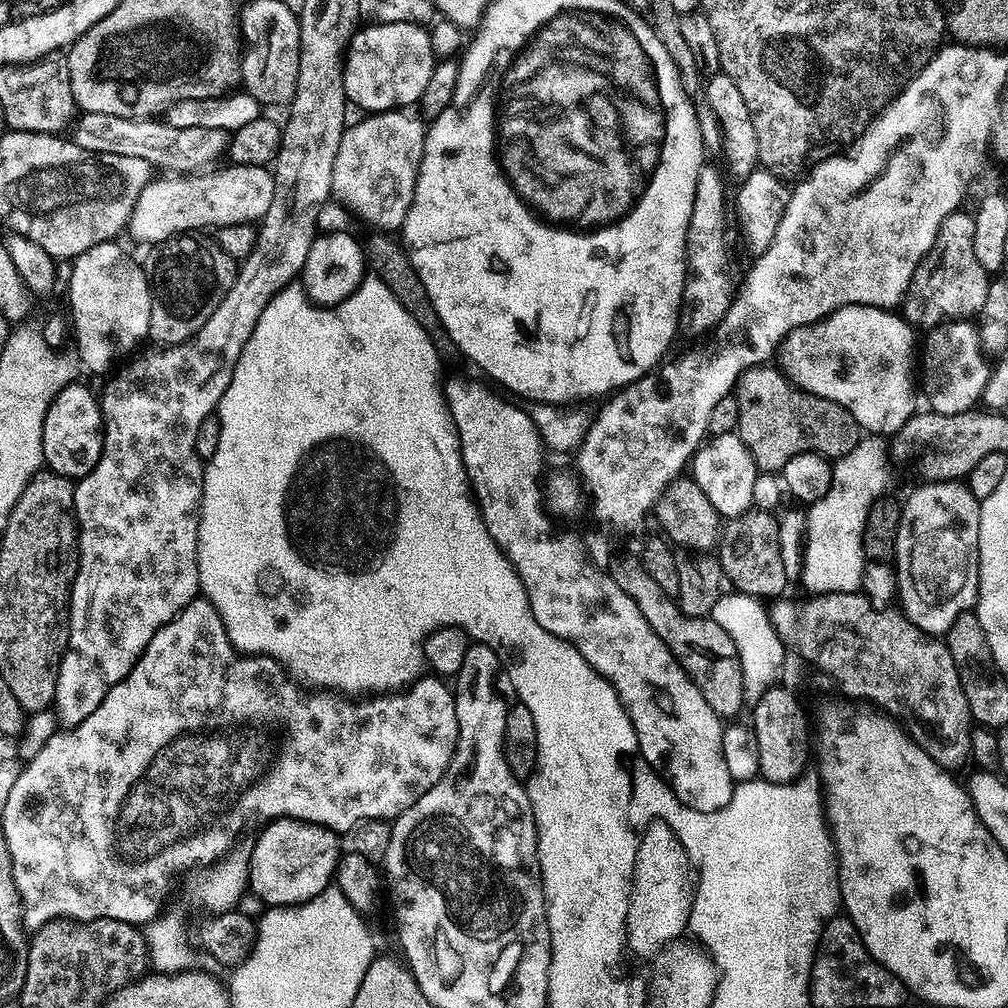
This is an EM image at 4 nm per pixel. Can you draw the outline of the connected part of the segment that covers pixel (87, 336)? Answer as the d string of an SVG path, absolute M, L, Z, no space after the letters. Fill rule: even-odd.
M117 241L92 246L71 263L68 282L72 336L76 338L79 363L92 372L108 371L118 360L123 361L149 335L154 301L148 275Z

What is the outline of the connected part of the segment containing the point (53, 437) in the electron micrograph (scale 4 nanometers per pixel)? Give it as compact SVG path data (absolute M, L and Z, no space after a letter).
M80 383L67 384L56 395L50 410L46 410L46 422L42 426L44 464L59 476L69 478L90 474L102 454L104 445L104 416L100 413L97 393L92 393L86 385Z

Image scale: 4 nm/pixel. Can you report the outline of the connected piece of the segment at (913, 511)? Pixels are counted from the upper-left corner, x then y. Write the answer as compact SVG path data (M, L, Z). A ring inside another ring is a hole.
M959 480L924 482L905 499L900 514L894 571L899 611L914 626L929 636L943 637L964 612L975 609L980 598L980 555L978 554L978 526L980 501L970 494L967 483Z

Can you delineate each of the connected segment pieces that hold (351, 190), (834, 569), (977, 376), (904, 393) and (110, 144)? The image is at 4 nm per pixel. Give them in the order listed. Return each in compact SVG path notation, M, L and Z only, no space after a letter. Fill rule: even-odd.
M408 110L374 112L360 118L364 120L357 124L349 123L334 158L332 196L384 234L395 233L395 228L396 231L403 229L416 193L426 124L419 115L411 116L410 113Z
M864 438L850 454L841 456L832 464L832 481L830 488L818 502L807 509L807 535L803 547L803 568L798 577L799 583L804 583L808 594L831 594L834 592L855 592L863 582L863 572L866 565L862 550L862 530L866 522L866 514L870 514L870 506L875 500L885 495L884 487L888 484L888 472L885 469L888 462L886 448L879 444L876 438ZM836 496L836 504L828 504Z
M971 319L946 320L935 328L927 329L924 340L924 349L918 352L918 376L924 379L922 396L928 399L927 407L938 414L962 414L973 411L981 403L981 396L986 390L990 373L989 357L986 349L980 342L979 327Z
M855 304L854 306L846 306L840 308L837 312L831 312L826 319L818 321L816 324L807 324L798 330L794 330L784 339L782 345L782 356L784 352L784 364L782 363L782 371L797 388L806 390L810 394L818 394L818 398L830 398L830 402L838 402L838 406L842 406L846 410L850 410L850 414L858 423L861 429L868 434L879 434L881 437L888 438L897 432L903 424L914 415L917 411L916 396L918 400L918 392L912 389L912 376L914 380L914 348L912 352L912 332L913 325L904 319L903 315L897 314L895 311L887 308L875 308L874 306L862 306Z
M86 112L75 117L75 124L76 129L70 133L70 139L82 150L122 154L122 158L142 158L150 162L153 169L169 168L172 174L196 174L207 169L211 160L225 153L230 139L229 133L222 130L202 130L202 126L179 128L160 118L131 120L114 118L114 114Z

